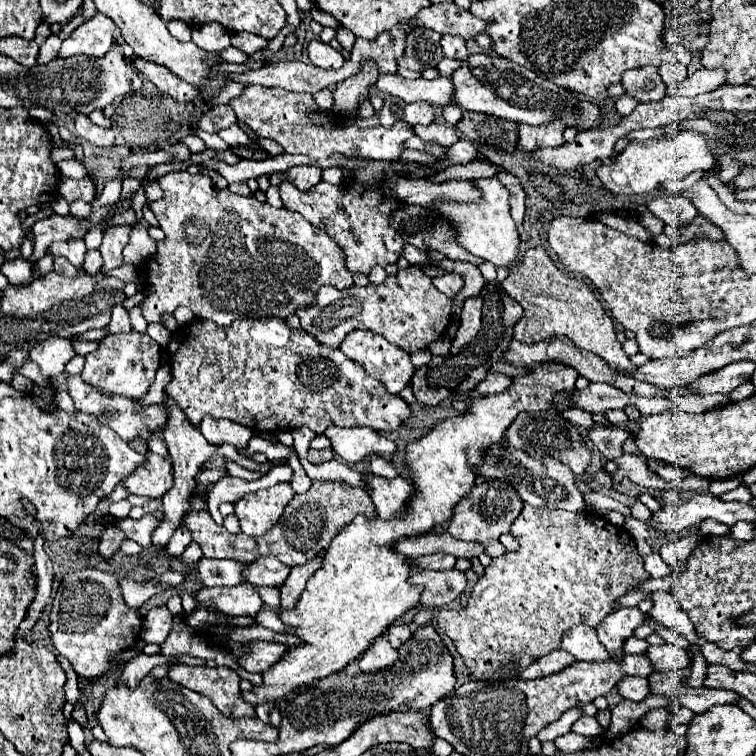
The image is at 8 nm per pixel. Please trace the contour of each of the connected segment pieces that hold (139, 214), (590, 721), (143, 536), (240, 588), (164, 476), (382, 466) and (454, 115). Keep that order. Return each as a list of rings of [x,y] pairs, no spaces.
[[[140,187],[133,198],[132,208],[136,214],[136,222],[140,223],[143,220],[143,207],[147,204],[147,199],[144,187]]]
[[[581,716],[581,718],[571,726],[571,730],[573,730],[575,734],[583,734],[583,736],[589,736],[589,738],[597,738],[597,736],[603,732],[603,728],[599,726],[599,722],[597,722],[595,718],[589,718],[589,716]]]
[[[145,514],[139,520],[123,518],[119,522],[121,530],[125,532],[125,536],[129,540],[135,540],[137,544],[141,544],[145,552],[151,548],[151,532],[155,532],[155,524],[159,524],[159,518],[155,518],[153,514]]]
[[[243,582],[237,586],[221,586],[221,588],[201,588],[195,594],[197,602],[209,610],[217,610],[225,616],[255,616],[263,600],[253,584]]]
[[[147,452],[147,462],[141,464],[131,476],[127,476],[125,486],[129,494],[147,496],[147,498],[163,498],[167,490],[173,486],[173,468],[169,460]]]
[[[371,454],[369,464],[371,464],[371,470],[377,472],[379,476],[387,476],[387,478],[397,476],[397,468],[393,466],[393,462],[381,454]]]
[[[451,104],[451,106],[445,106],[443,108],[443,118],[445,118],[445,122],[447,124],[451,124],[451,126],[455,126],[459,120],[461,120],[461,108],[459,106],[455,106],[455,104]]]

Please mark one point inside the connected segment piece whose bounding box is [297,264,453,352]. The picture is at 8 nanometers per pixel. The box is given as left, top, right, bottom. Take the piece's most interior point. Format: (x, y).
(407, 309)

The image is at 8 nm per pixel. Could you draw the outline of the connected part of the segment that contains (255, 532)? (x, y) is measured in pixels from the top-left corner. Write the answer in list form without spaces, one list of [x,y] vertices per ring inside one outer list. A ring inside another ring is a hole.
[[[287,482],[245,494],[235,502],[235,516],[241,522],[241,530],[249,536],[263,536],[277,524],[283,508],[293,496],[295,492]]]

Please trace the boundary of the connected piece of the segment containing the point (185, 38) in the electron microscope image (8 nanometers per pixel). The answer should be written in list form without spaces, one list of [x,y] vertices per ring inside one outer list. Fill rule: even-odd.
[[[171,20],[169,24],[167,24],[167,28],[169,28],[169,34],[173,36],[173,38],[177,38],[179,42],[189,42],[191,40],[191,28],[185,24],[185,22],[181,22],[181,20]]]

